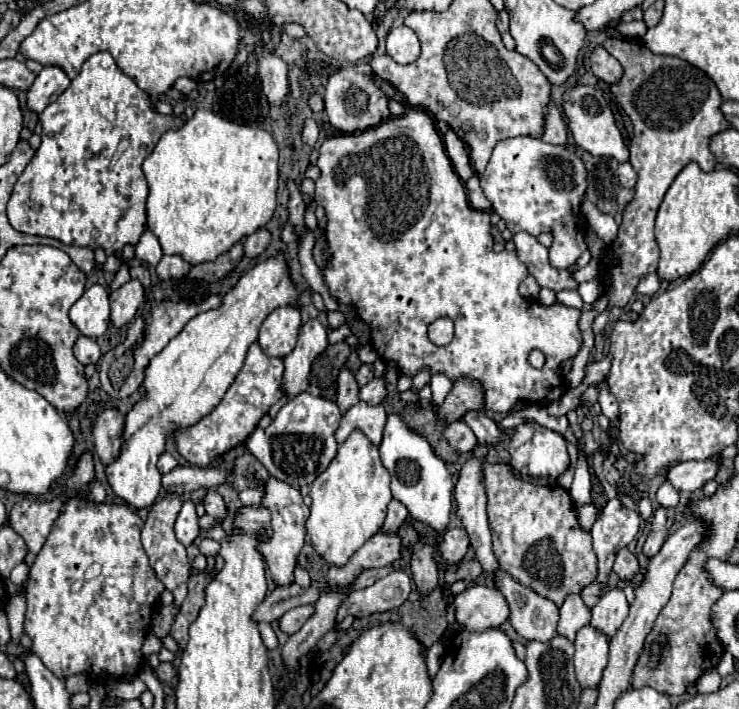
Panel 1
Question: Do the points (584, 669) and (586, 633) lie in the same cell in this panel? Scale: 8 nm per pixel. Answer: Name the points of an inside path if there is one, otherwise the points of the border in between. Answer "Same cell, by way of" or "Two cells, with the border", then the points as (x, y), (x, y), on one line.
Same cell, by way of (585, 668)

